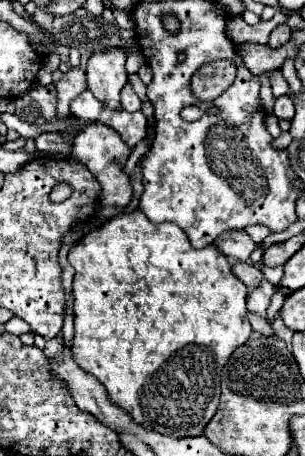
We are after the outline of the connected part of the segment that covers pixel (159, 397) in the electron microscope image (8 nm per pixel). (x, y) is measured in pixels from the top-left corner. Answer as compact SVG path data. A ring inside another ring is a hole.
M140 208L134 212L120 212L106 220L102 226L94 228L78 244L74 244L68 252L68 262L76 270L74 276L74 340L72 340L72 354L76 356L76 364L96 376L100 384L108 390L108 396L114 404L122 406L138 424L144 424L150 430L162 432L162 434L172 434L176 438L184 436L200 436L204 426L210 422L218 408L220 400L220 370L224 362L230 358L230 354L242 346L252 328L250 322L246 322L246 288L244 284L232 274L232 268L226 260L226 256L218 250L216 244L208 244L202 250L196 250L190 246L188 236L176 226L176 224L152 224Z

